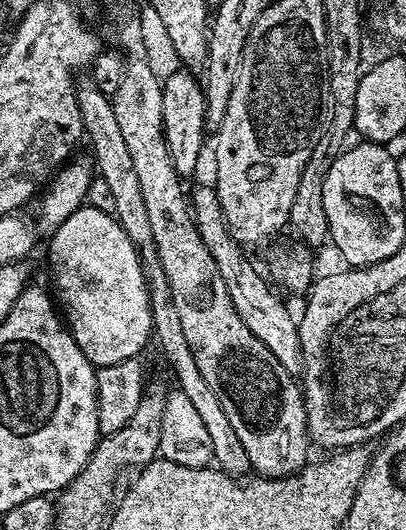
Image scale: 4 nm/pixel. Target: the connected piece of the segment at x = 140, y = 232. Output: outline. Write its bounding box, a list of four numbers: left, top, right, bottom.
[75,74,251,478]

